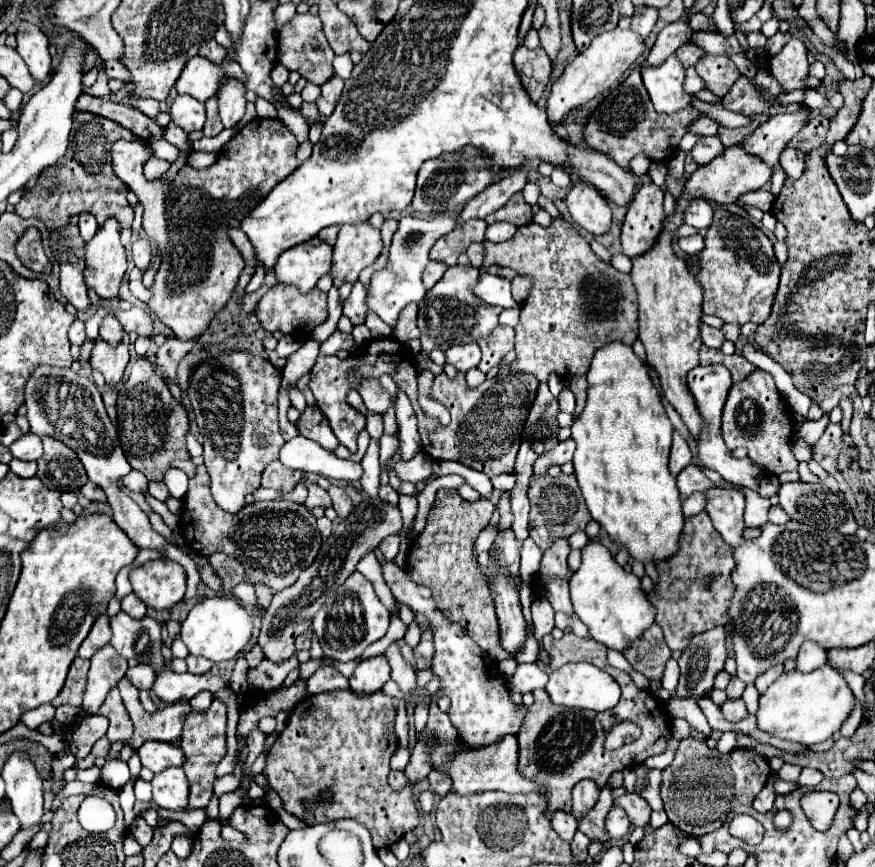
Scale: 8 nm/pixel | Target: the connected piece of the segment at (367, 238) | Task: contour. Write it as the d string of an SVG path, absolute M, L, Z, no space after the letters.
M369 221L359 225L341 225L337 243L333 247L333 269L331 279L335 287L341 287L343 281L355 283L361 269L371 265L381 253L381 233L371 227Z

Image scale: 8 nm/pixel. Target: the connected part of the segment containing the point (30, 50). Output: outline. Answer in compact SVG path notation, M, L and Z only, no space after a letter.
M21 21L15 33L17 51L29 67L31 77L37 83L45 83L51 75L51 55L49 55L49 37L33 23Z

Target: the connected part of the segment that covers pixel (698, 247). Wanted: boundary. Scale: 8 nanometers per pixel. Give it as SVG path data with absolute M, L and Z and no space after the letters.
M699 233L681 239L681 249L683 249L687 255L699 255L699 253L703 251L703 247L705 247L705 239L703 239Z

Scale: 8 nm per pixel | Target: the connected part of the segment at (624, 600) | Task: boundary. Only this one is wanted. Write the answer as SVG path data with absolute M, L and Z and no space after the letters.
M589 541L583 547L583 563L571 577L569 589L575 615L587 625L589 635L607 649L623 653L655 623L655 605L641 589L641 579L625 571L601 543Z

